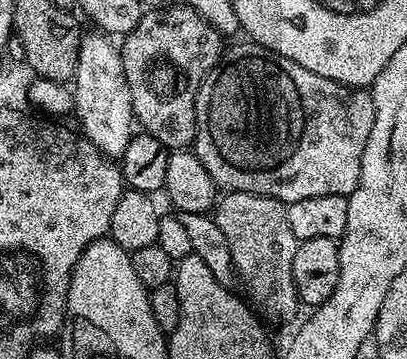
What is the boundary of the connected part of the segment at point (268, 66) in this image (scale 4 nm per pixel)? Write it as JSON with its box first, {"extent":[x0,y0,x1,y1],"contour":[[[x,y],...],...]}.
{"extent":[194,43,374,201],"contour":[[[255,43],[236,45],[227,50],[219,63],[211,69],[204,80],[199,82],[194,97],[194,124],[196,140],[194,152],[196,158],[210,171],[210,179],[214,179],[217,190],[230,193],[253,193],[263,197],[272,197],[275,201],[297,201],[298,199],[314,199],[314,195],[342,195],[347,197],[353,193],[360,182],[362,171],[362,151],[366,151],[366,143],[370,139],[370,131],[374,127],[374,99],[371,92],[364,87],[343,85],[334,79],[326,79],[322,75],[314,75],[314,71],[306,71],[306,67],[298,67],[294,59],[286,59],[277,53],[271,53],[266,47]]]}

